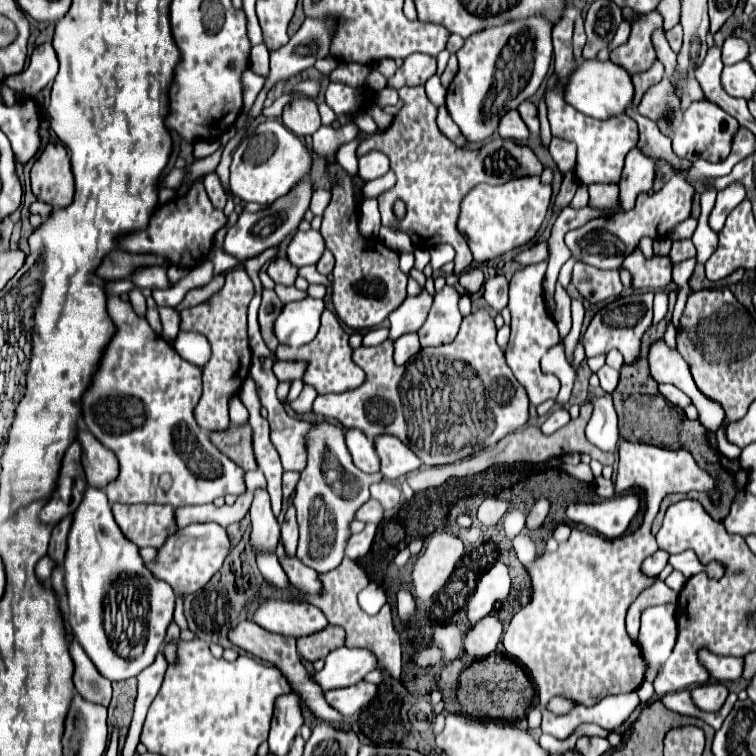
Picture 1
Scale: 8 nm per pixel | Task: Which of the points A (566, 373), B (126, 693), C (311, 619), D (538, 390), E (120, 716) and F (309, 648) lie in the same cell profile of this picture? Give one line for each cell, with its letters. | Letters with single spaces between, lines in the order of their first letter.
A
B E
C
D
F

